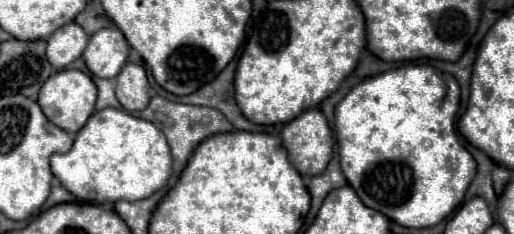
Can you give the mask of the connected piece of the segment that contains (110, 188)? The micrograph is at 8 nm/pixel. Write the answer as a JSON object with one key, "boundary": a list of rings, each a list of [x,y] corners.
{"boundary":[[[104,109],[104,111],[96,111],[88,123],[80,129],[80,133],[74,139],[74,147],[68,153],[54,153],[50,157],[50,165],[52,165],[52,173],[60,179],[60,183],[72,193],[76,195],[80,201],[86,203],[116,203],[120,199],[124,201],[138,201],[138,199],[146,199],[148,195],[152,195],[154,191],[162,189],[172,173],[172,155],[170,155],[170,147],[166,143],[164,133],[152,125],[150,121],[132,117],[126,111],[120,109]]]}

